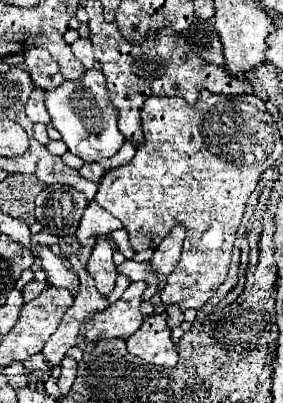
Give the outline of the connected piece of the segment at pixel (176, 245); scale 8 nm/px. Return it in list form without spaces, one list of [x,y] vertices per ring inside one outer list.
[[[176,225],[172,229],[172,233],[160,243],[160,247],[154,251],[152,257],[152,273],[156,275],[156,285],[162,287],[166,277],[174,271],[174,267],[180,261],[180,253],[182,253],[182,243],[184,243],[184,227]]]

